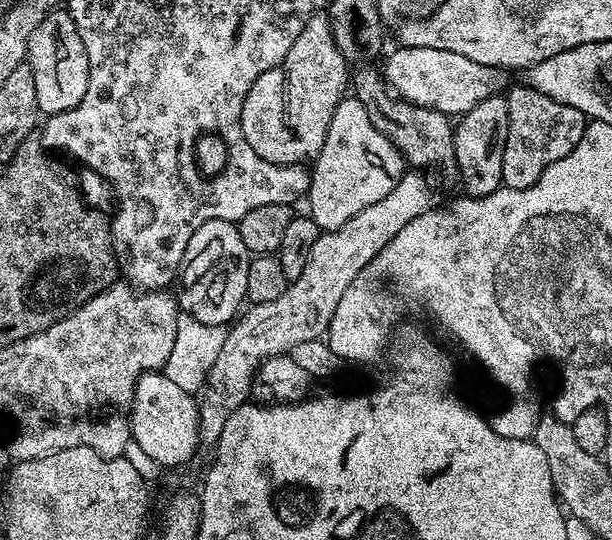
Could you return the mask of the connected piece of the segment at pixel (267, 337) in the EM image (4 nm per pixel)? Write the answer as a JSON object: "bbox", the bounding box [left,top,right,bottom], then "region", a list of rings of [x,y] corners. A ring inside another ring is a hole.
{"bbox":[198,170,433,445],"region":[[[408,170],[404,177],[382,198],[382,202],[374,202],[374,206],[366,206],[366,210],[358,210],[350,222],[342,222],[338,230],[321,232],[318,242],[310,249],[310,259],[298,278],[290,281],[286,294],[282,298],[274,298],[274,302],[262,302],[251,305],[228,328],[226,342],[222,342],[222,350],[218,350],[218,358],[214,358],[214,366],[210,366],[204,378],[204,386],[198,392],[198,409],[200,411],[200,438],[205,445],[215,445],[226,426],[226,418],[238,410],[240,404],[249,399],[252,388],[252,377],[255,376],[261,360],[269,360],[271,356],[282,356],[291,353],[298,342],[310,342],[321,339],[330,326],[330,318],[342,294],[367,268],[369,262],[381,252],[414,218],[426,214],[433,207],[432,188],[423,171]]]}

